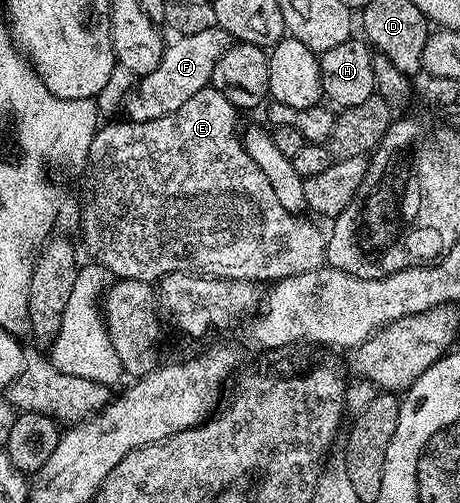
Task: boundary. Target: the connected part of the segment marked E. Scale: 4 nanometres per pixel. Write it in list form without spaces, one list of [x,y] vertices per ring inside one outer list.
[[[206,87],[194,98],[188,99],[183,106],[178,106],[174,114],[166,114],[162,118],[154,118],[138,122],[123,122],[124,124],[108,124],[97,128],[92,143],[90,143],[87,167],[83,169],[84,176],[84,201],[80,204],[80,232],[84,235],[84,244],[93,261],[113,277],[121,280],[147,280],[159,281],[161,277],[175,271],[190,272],[198,276],[216,277],[218,279],[249,280],[253,282],[275,282],[285,280],[294,274],[306,274],[310,270],[318,270],[326,264],[326,236],[316,224],[303,220],[303,215],[286,210],[282,202],[274,195],[270,181],[266,174],[258,168],[244,148],[241,133],[236,132],[236,116],[238,109],[214,87]]]

